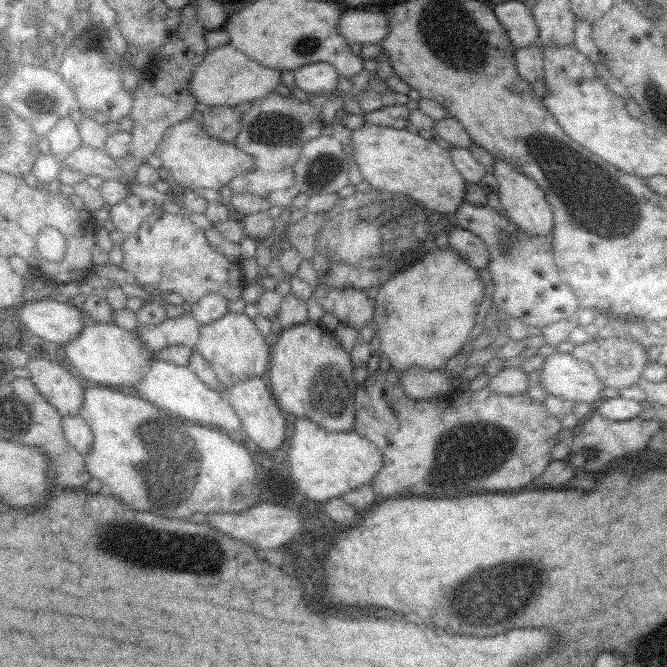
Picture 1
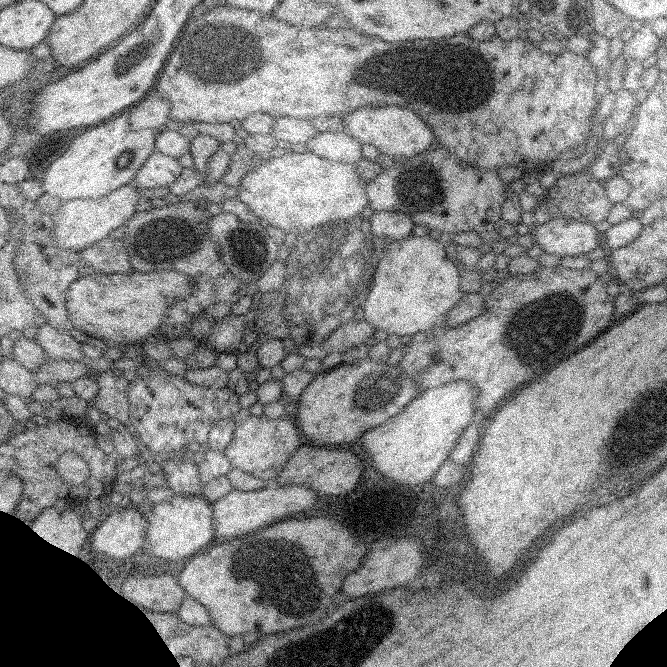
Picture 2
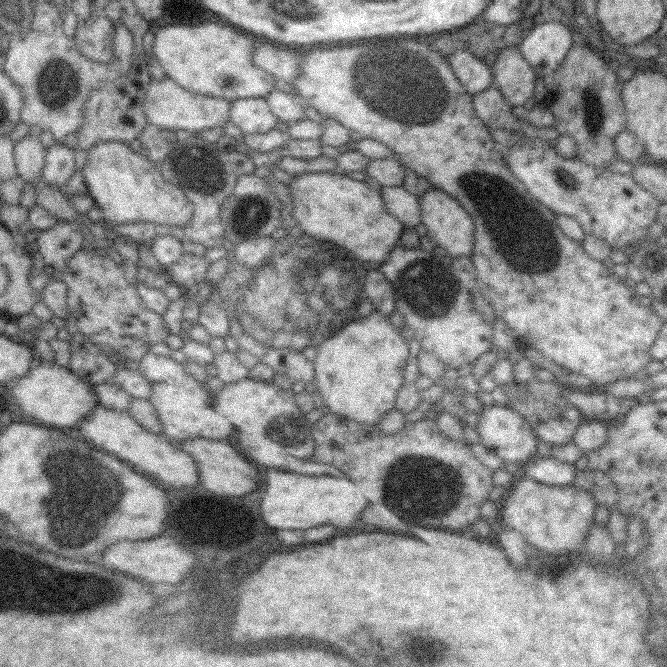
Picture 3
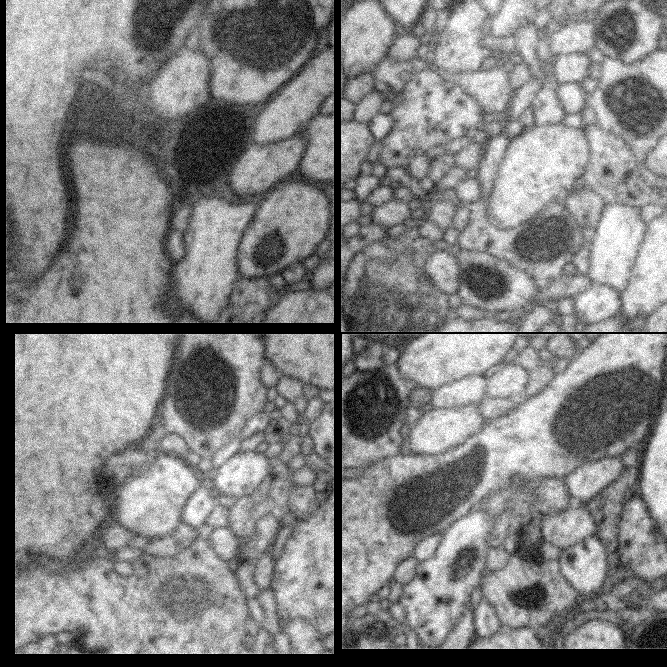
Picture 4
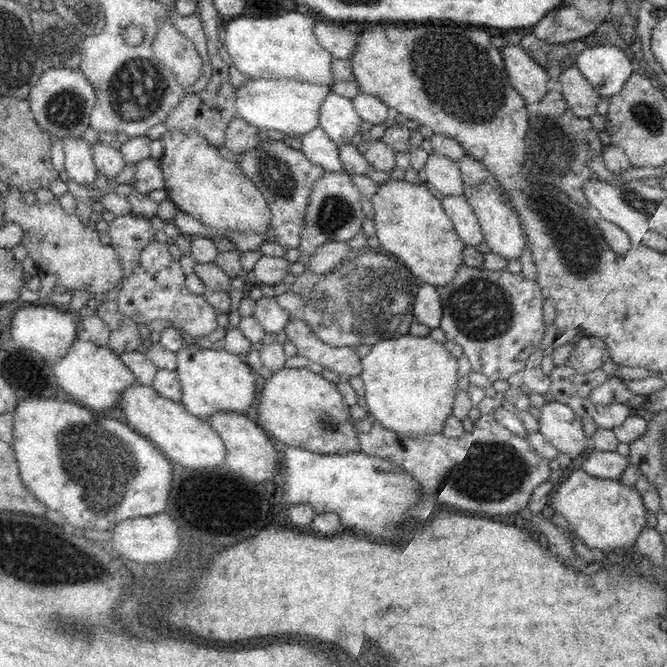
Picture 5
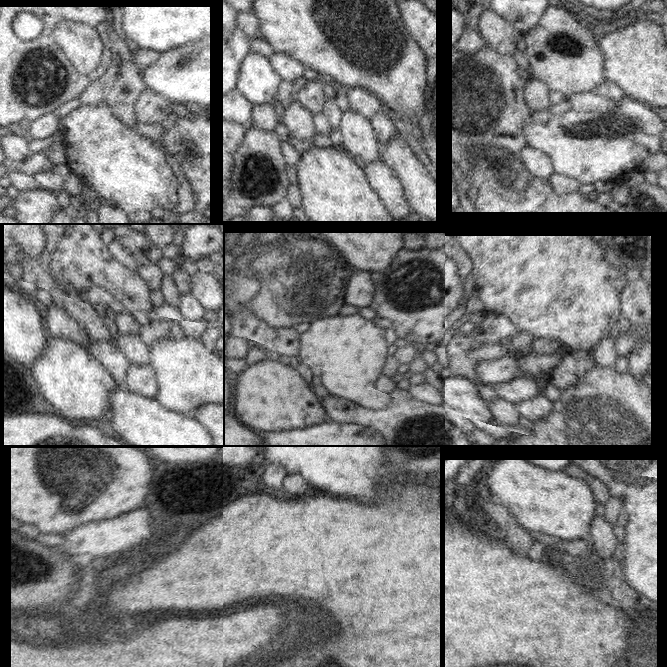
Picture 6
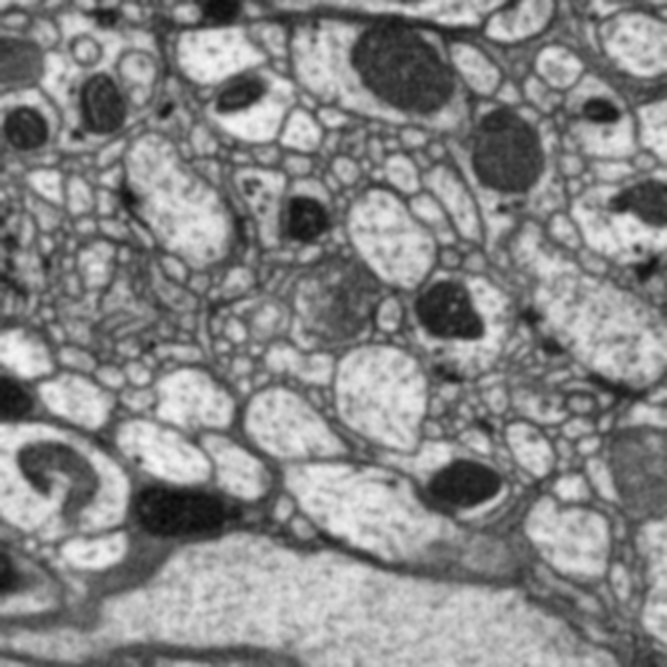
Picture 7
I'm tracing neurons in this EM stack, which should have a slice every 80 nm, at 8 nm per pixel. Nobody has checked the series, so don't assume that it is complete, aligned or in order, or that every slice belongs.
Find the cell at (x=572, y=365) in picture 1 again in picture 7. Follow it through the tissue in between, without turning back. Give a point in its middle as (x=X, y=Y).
(x=531, y=451)

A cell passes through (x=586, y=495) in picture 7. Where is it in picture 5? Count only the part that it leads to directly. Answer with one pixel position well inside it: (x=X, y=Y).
(x=611, y=465)

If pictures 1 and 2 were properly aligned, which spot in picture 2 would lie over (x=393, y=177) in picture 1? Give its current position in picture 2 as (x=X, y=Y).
(x=301, y=217)

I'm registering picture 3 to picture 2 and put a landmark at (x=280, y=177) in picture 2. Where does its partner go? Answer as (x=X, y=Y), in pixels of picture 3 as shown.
(x=332, y=191)

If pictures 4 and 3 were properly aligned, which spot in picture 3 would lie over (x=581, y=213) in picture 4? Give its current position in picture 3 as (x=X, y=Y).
(x=168, y=145)

